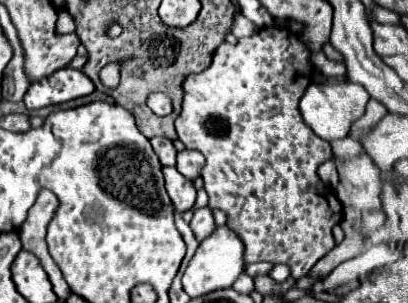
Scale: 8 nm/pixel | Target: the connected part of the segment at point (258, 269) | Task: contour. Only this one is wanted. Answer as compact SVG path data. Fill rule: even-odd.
M248 263L244 267L244 273L250 275L250 277L254 277L254 275L268 275L270 269L272 269L270 263Z

